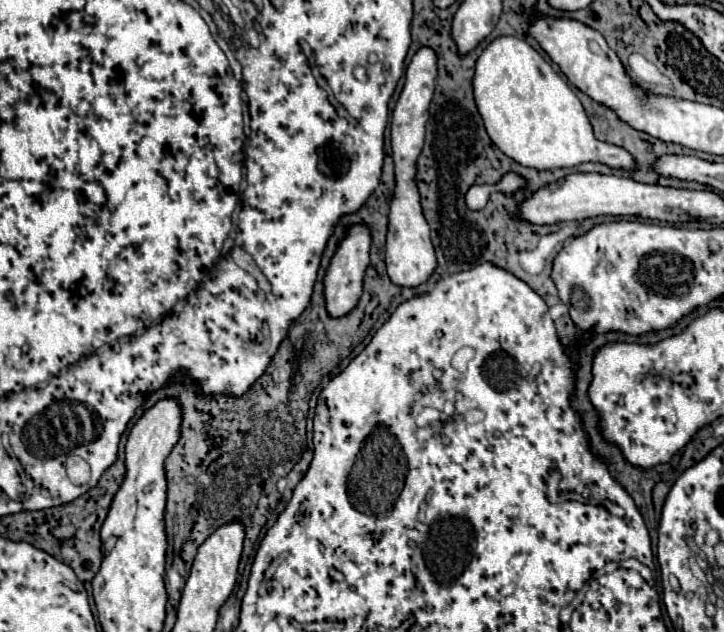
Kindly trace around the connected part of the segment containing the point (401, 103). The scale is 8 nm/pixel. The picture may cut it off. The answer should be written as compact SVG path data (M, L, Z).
M420 48L406 68L404 90L392 114L392 152L394 152L394 196L388 214L386 238L386 268L388 276L398 286L418 286L428 280L436 268L434 246L430 242L430 228L420 208L420 192L416 186L416 160L424 146L424 124L428 120L428 106L436 82L436 54L430 48Z

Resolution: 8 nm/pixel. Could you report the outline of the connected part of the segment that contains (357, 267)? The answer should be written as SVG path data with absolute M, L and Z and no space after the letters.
M352 226L350 228L350 234L346 236L346 240L338 246L330 266L328 266L328 272L326 272L326 278L324 278L324 286L326 286L326 308L328 312L338 318L338 316L344 316L348 314L360 294L362 294L362 280L364 280L364 270L370 262L368 258L368 252L370 252L370 234L368 234L368 228L366 226Z

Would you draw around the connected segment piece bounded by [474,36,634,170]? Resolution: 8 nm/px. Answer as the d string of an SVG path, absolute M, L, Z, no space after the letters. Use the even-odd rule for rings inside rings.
M500 36L476 62L474 98L492 142L522 166L536 170L570 168L582 162L602 162L612 168L632 168L632 156L600 142L578 96L566 80L524 40Z

